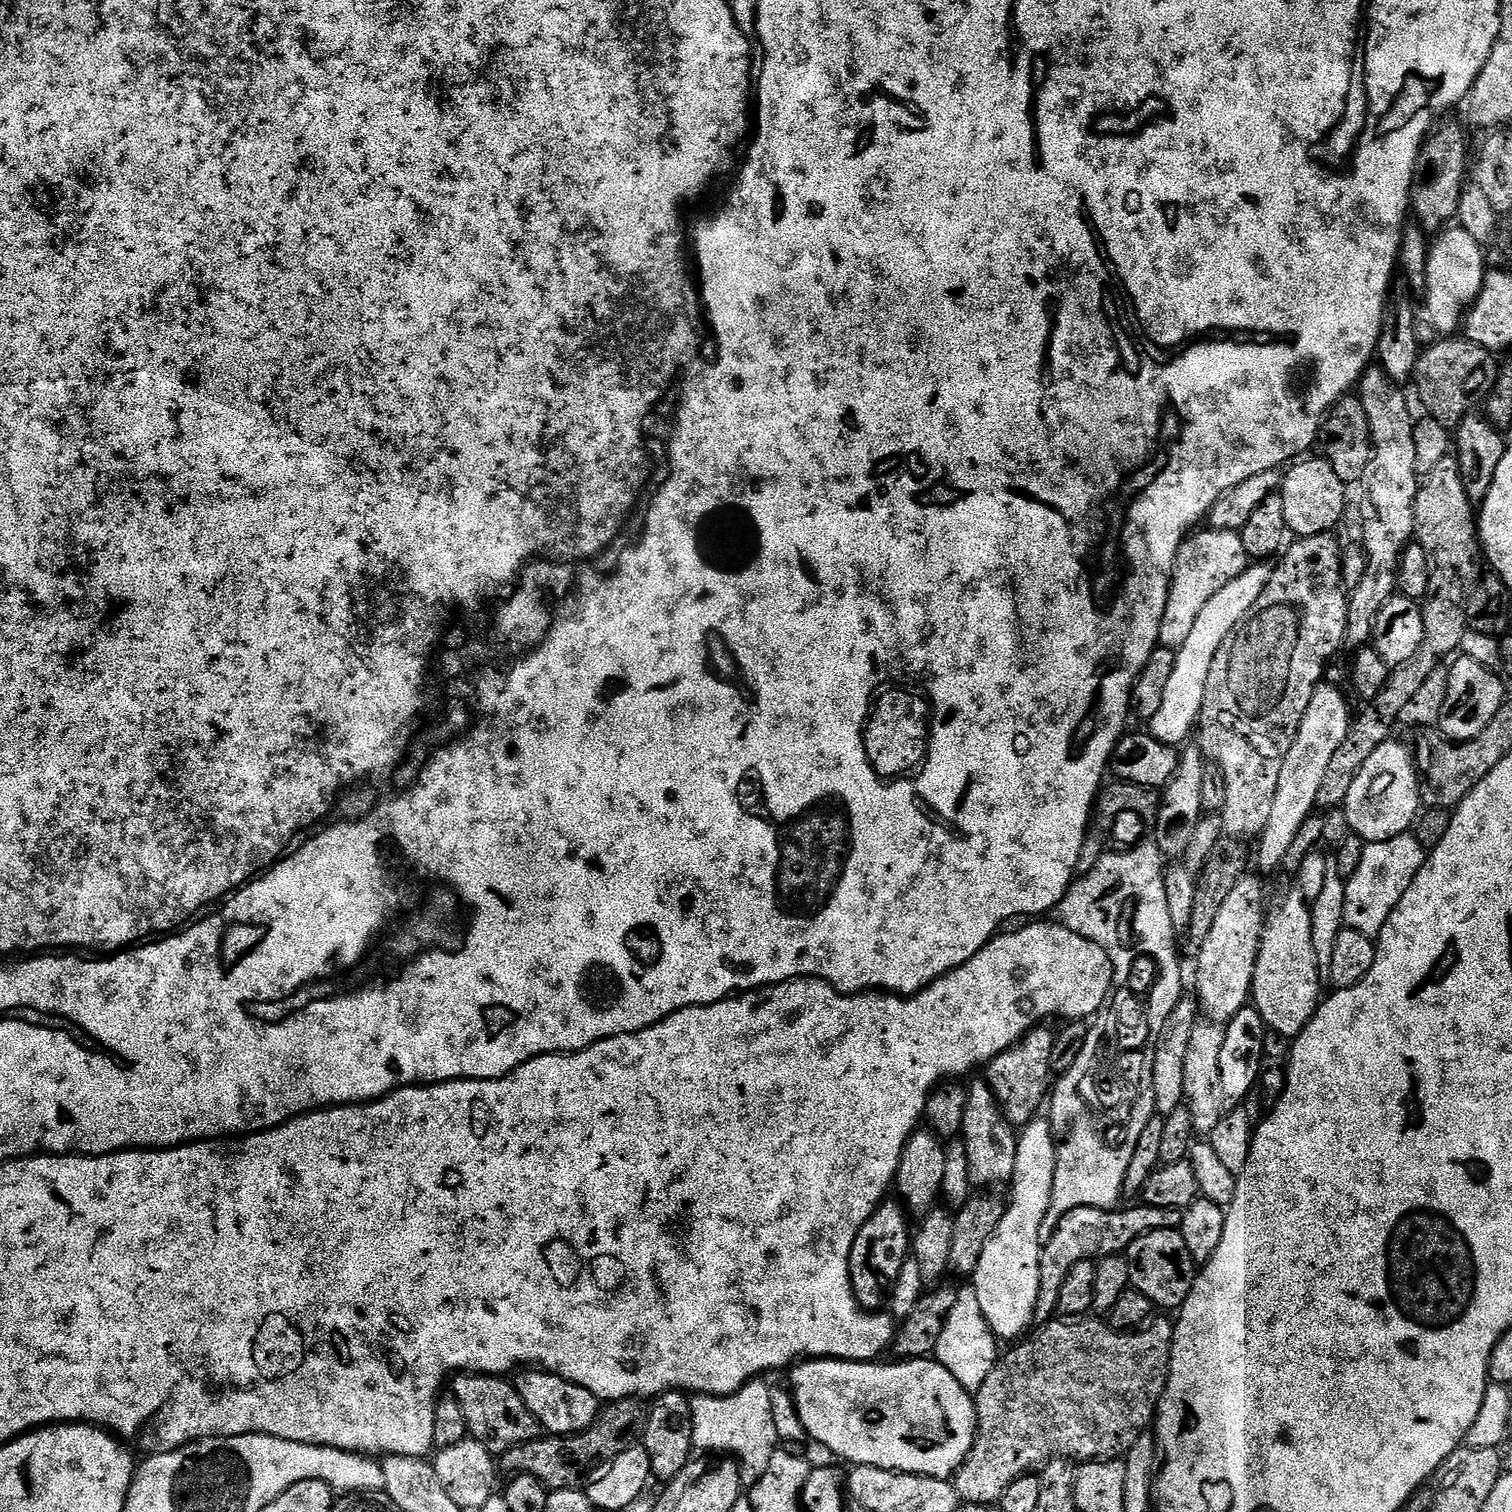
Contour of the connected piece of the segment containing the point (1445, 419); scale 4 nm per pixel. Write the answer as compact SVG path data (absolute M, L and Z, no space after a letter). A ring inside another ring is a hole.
M1440 338L1437 344L1423 349L1418 358L1414 377L1416 392L1420 395L1420 404L1431 419L1437 420L1443 428L1455 430L1461 420L1473 411L1475 404L1483 405L1494 390L1498 363L1490 350L1478 346L1467 338Z

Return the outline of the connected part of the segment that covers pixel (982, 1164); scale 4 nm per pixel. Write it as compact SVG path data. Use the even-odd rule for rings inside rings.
M976 1080L968 1088L966 1114L962 1114L962 1141L969 1163L969 1182L976 1190L996 1190L999 1184L1007 1185L1016 1173L1016 1146L1018 1132L1004 1116L989 1081Z

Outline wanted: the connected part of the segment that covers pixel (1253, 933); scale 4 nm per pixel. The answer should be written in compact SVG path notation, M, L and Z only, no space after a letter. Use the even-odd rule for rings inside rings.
M1245 874L1230 890L1226 902L1218 909L1214 927L1206 934L1202 950L1194 958L1196 964L1196 993L1198 1012L1205 1021L1227 1026L1238 1010L1249 1007L1252 994L1254 966L1264 933L1264 884L1253 874Z

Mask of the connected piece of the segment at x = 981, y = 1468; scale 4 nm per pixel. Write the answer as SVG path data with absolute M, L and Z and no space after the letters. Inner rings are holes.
M1056 1318L1043 1325L1037 1336L1029 1335L1021 1339L1008 1353L1001 1355L996 1361L994 1370L990 1370L990 1378L982 1382L982 1386L974 1393L976 1402L976 1437L970 1454L962 1462L954 1477L954 1487L964 1504L995 1505L1002 1498L1006 1486L1018 1478L1035 1473L1051 1460L1069 1459L1073 1462L1091 1462L1093 1460L1115 1460L1124 1458L1132 1446L1138 1442L1143 1432L1153 1427L1156 1408L1160 1404L1160 1396L1168 1384L1168 1367L1172 1353L1172 1330L1174 1324L1170 1319L1153 1319L1150 1326L1135 1332L1115 1332L1100 1318Z

